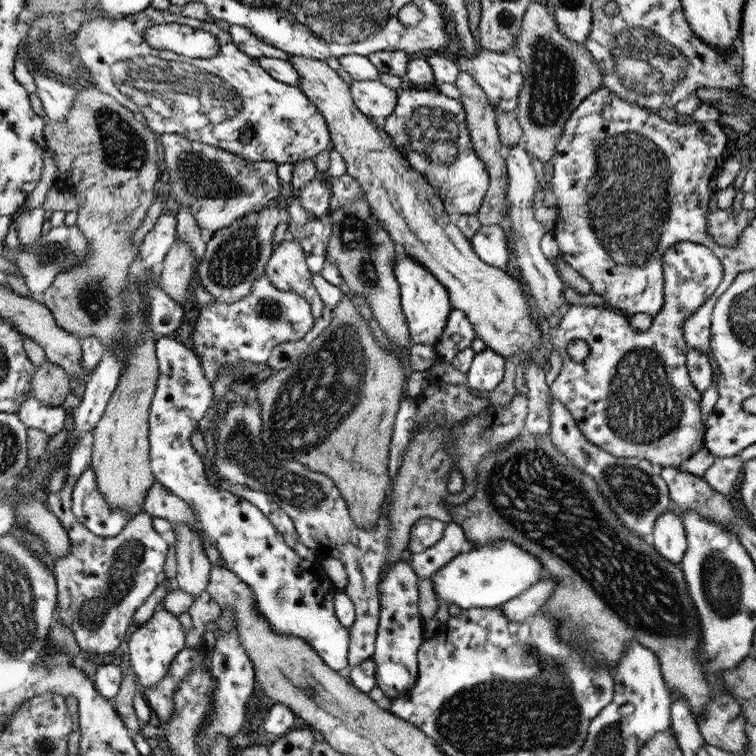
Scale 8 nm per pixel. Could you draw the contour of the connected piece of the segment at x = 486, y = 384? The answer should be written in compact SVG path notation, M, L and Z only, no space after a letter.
M488 348L475 353L467 372L469 387L480 392L490 392L504 377L504 357Z

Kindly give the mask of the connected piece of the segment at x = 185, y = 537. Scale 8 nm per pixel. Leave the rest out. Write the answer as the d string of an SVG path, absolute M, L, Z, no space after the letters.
M179 522L172 525L177 558L176 587L195 597L207 590L213 565L206 556L202 534Z

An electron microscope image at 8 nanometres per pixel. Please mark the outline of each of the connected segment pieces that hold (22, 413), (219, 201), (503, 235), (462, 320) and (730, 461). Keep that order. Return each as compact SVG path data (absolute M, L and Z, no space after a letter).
M28 393L18 410L15 412L27 428L37 428L50 436L58 434L67 420L67 414L62 406L47 405Z
M161 134L161 141L172 194L180 206L186 205L191 210L191 215L197 219L197 225L206 238L218 234L223 228L236 223L243 216L273 204L272 200L281 198L280 188L282 186L276 173L278 164L274 161L250 161L238 156L237 153L229 153L220 147L190 140L180 134Z
M498 224L481 226L470 239L474 253L486 264L507 271L510 264L507 228Z
M453 309L436 346L438 362L451 363L459 352L471 346L476 338L472 323L460 310Z
M740 455L716 457L714 463L708 468L702 478L714 490L728 496L730 490L736 486L744 465L745 462L740 458Z

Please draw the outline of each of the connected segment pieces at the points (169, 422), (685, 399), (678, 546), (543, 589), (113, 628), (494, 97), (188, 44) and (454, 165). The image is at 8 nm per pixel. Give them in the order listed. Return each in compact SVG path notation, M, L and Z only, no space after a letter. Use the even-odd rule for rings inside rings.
M159 335L156 339L155 353L160 364L161 376L158 377L157 392L153 396L152 410L149 411L149 444L152 446L152 471L155 480L189 504L188 508L192 508L203 532L216 543L225 562L224 568L237 573L237 576L253 589L257 612L271 624L273 632L303 638L332 670L342 670L349 665L347 656L350 635L349 629L343 626L335 613L333 602L338 590L323 571L322 565L318 562L311 565L307 559L302 559L288 547L269 518L266 518L256 506L234 496L228 489L210 485L207 462L194 451L190 436L197 429L198 421L204 418L206 410L213 406L212 384L206 379L201 360L192 349L188 349L171 335Z
M687 241L676 244L674 247L671 247L664 256L662 256L661 264L664 278L664 306L662 306L662 310L660 310L658 316L654 317L650 329L646 331L634 331L630 326L629 316L622 314L613 308L586 307L579 305L572 305L570 310L566 312L561 323L551 327L550 334L553 350L558 350L558 352L560 352L564 364L558 378L556 378L553 384L549 386L553 396L568 409L568 412L570 412L575 423L578 425L580 432L592 444L595 444L598 448L601 448L602 450L612 454L612 456L618 458L639 458L640 460L647 460L649 464L657 466L658 469L666 467L679 468L684 460L688 460L692 454L698 452L700 448L704 447L706 429L705 424L702 423L702 418L700 417L700 414L702 414L702 406L700 405L702 393L694 384L692 384L692 382L690 382L690 376L688 376L686 361L689 348L685 341L685 336L683 335L683 320L686 320L690 315L694 315L694 312L698 311L700 306L706 303L706 300L708 300L708 298L714 294L714 291L718 286L720 286L720 282L723 278L723 268L720 260L708 248L706 248L706 246L702 246L702 244L694 244ZM575 338L585 340L586 344L589 346L588 356L586 356L582 362L572 360L566 352L567 344Z
M661 514L655 521L652 541L653 547L665 559L678 565L687 549L683 521L676 514Z
M544 575L536 584L499 606L503 615L514 622L525 622L528 616L542 610L543 604L554 590L554 582L550 582L548 578L550 576Z
M92 430L81 434L77 444L73 446L71 455L67 458L65 469L67 477L65 485L58 492L48 493L46 503L54 515L60 519L62 526L69 536L69 555L56 556L54 572L57 580L57 612L56 619L67 626L74 633L75 641L81 648L82 656L114 656L114 652L122 652L122 644L130 640L130 626L134 615L142 603L158 588L160 577L163 576L166 554L170 546L166 540L152 527L150 514L142 511L136 515L116 536L98 536L87 528L74 516L73 492L78 479L91 464L93 458L93 433Z
M517 46L510 47L504 52L494 52L492 55L488 55L488 51L485 51L485 54L476 54L476 56L472 58L466 58L459 54L455 55L445 50L435 51L433 54L444 55L444 57L452 59L452 61L456 63L459 72L464 71L470 74L470 76L482 87L482 90L488 97L489 103L497 113L516 110L519 94L524 82L524 70L522 70L523 62L517 52Z
M178 23L155 24L144 31L144 42L158 50L169 50L188 58L206 59L219 51L212 34Z
M434 85L417 86L413 89L400 88L397 91L397 106L394 112L385 118L384 126L384 130L391 136L397 149L406 157L411 167L424 175L433 187L439 188L445 211L450 216L455 218L459 215L476 214L479 211L489 185L489 176L484 163L473 149L465 108L460 101L450 99Z

